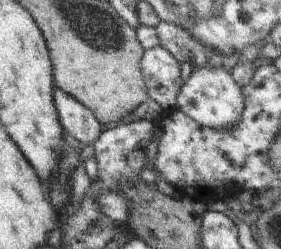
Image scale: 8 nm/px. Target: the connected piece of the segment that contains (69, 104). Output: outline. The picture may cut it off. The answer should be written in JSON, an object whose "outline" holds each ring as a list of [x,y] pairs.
{"outline":[[[55,86],[52,92],[58,119],[67,134],[85,146],[95,142],[103,131],[103,125],[95,115],[71,95]]]}

